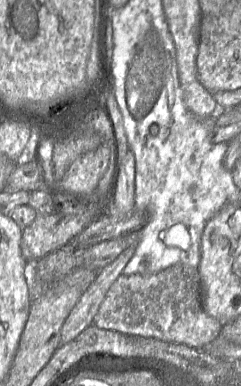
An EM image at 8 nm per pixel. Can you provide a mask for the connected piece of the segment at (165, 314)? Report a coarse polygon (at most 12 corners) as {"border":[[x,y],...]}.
{"border":[[198,267],[122,274],[98,328],[201,348],[222,324]]}

